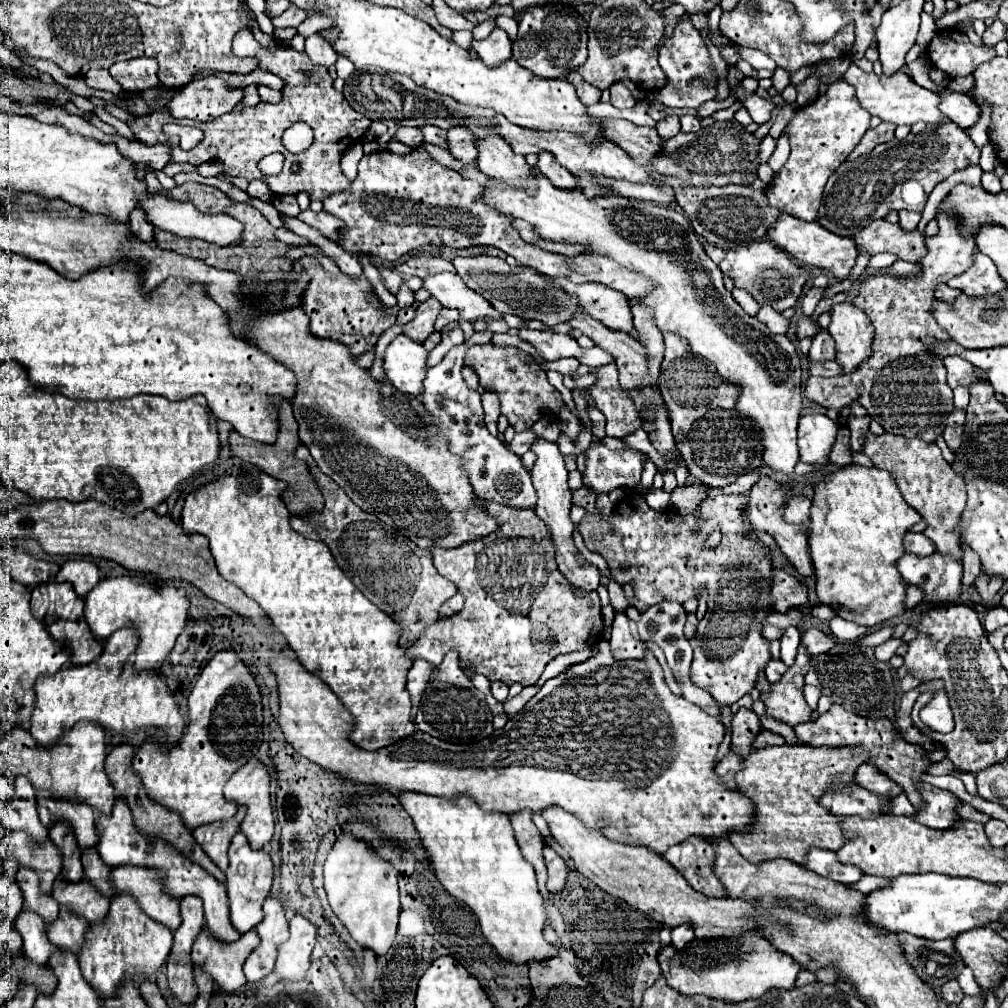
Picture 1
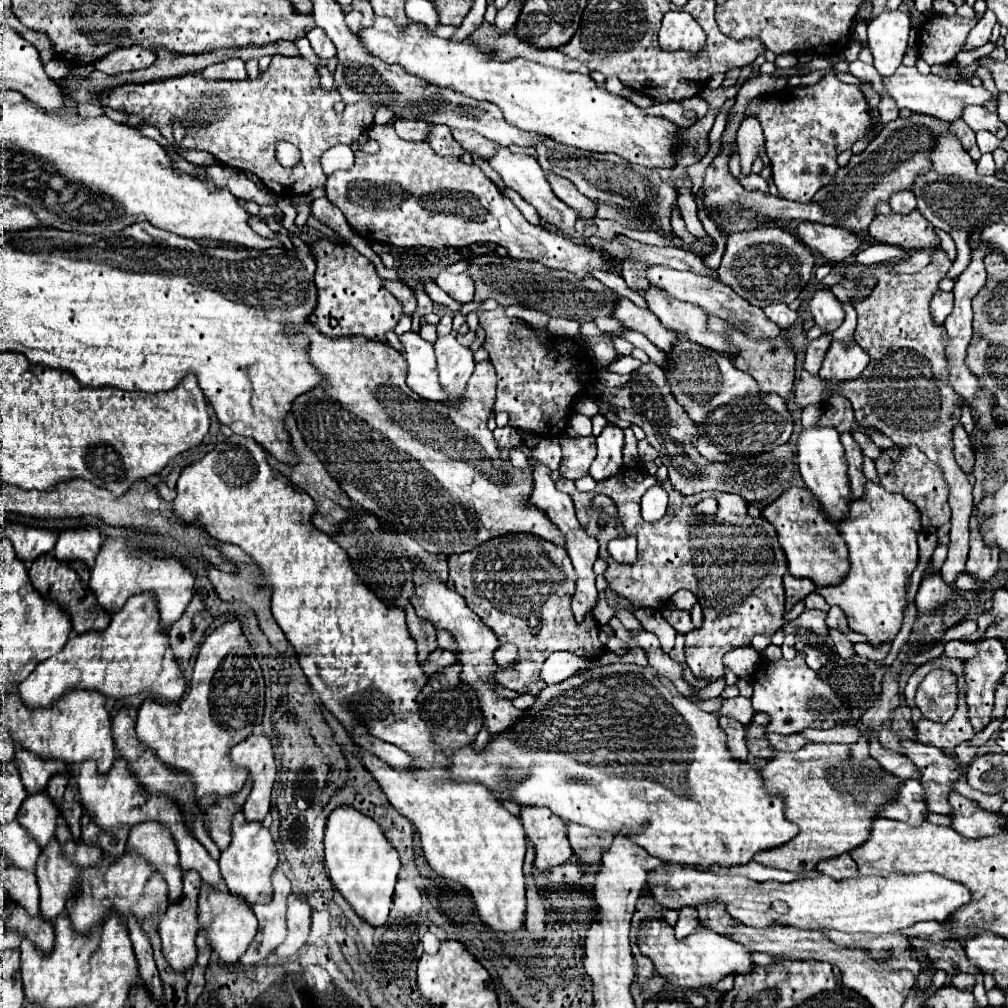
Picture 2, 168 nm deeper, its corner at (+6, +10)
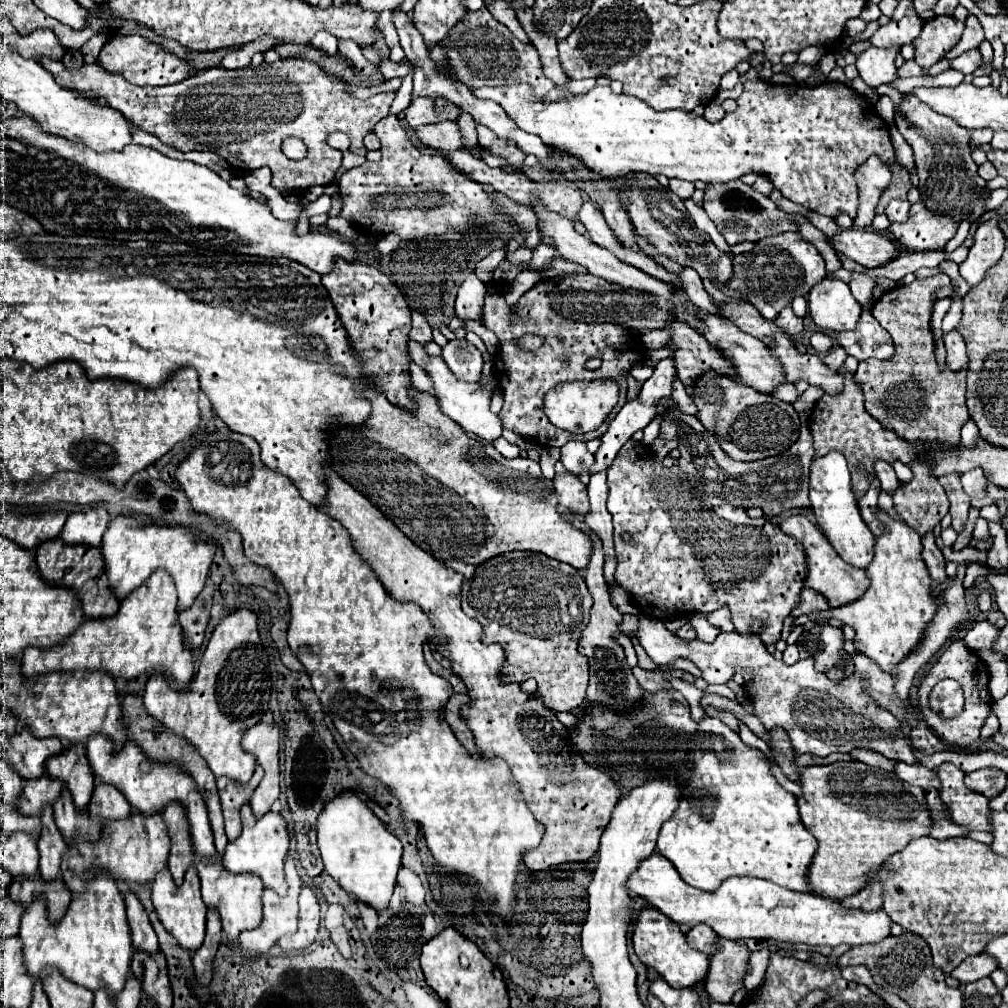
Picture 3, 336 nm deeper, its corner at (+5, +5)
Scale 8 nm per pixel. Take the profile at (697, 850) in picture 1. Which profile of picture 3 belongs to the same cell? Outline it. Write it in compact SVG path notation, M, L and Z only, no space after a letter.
M719 939L719 955L711 957L711 967L705 979L709 997L717 1003L731 1003L741 987L749 969L749 951L737 941Z

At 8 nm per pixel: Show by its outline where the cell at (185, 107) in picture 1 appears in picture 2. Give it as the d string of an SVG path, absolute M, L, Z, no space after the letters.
M238 60L212 64L204 68L200 74L204 80L246 80L248 78L244 62L238 62Z

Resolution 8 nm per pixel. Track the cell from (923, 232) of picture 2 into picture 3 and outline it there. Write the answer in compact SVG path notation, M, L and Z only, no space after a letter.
M921 201L911 207L909 221L891 223L889 231L909 251L933 251L943 249L947 241L957 233L959 223L951 217L929 211Z

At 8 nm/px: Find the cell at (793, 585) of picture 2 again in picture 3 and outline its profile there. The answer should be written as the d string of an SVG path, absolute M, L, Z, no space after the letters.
M803 589L801 605L793 611L793 617L817 613L817 611L827 611L827 609L829 609L829 603L827 603L827 599L825 599L821 593L811 591L811 589Z

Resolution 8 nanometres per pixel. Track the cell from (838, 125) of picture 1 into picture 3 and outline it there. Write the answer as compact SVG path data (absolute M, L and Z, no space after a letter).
M757 79L757 81L745 81L743 83L743 93L741 97L737 99L737 111L735 113L727 113L721 121L717 123L709 123L705 117L697 117L695 113L687 113L687 111L679 111L679 109L673 109L673 111L655 111L651 109L645 101L637 99L637 97L631 97L631 95L615 95L611 91L611 87L593 87L587 95L575 95L567 101L553 101L553 103L543 103L543 101L535 101L533 95L531 95L531 87L527 87L527 83L519 83L519 85L513 85L513 87L483 87L483 89L477 89L475 95L479 95L481 99L493 99L495 103L499 103L507 115L517 123L519 129L527 131L527 133L533 133L533 135L539 135L543 139L545 145L551 145L551 147L557 147L557 149L563 149L579 159L585 161L585 165L597 173L601 173L603 177L621 177L621 175L627 175L627 173L649 173L649 175L665 175L665 177L677 177L677 179L685 179L685 181L705 181L705 183L725 183L725 181L733 181L733 179L739 179L741 175L745 173L757 173L757 175L765 175L771 179L771 183L775 185L777 191L781 191L781 195L785 199L791 199L793 203L799 203L803 207L807 207L809 211L817 211L819 215L827 215L827 217L837 217L841 213L847 213L851 219L857 217L857 207L859 207L859 195L857 195L857 181L855 181L855 171L871 157L871 155L877 155L881 159L881 163L885 163L889 167L889 171L893 173L891 177L891 183L889 187L883 191L879 203L877 203L877 209L875 213L883 213L885 207L889 205L891 199L907 199L907 191L911 189L911 181L909 181L909 171L897 161L895 157L895 149L891 145L891 137L889 137L889 127L883 123L883 119L873 111L869 109L869 99L859 95L857 91L853 91L849 85L843 85L843 83L833 83L833 81L825 81L821 85L815 85L815 87L807 87L807 85L775 85L775 83L769 83L769 81L763 81L763 79Z

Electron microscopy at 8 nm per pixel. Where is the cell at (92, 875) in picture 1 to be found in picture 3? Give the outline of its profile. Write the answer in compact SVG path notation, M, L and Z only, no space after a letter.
M97 783L87 811L91 817L105 823L109 819L127 819L127 815L131 815L131 805L117 787L111 787L109 783Z

